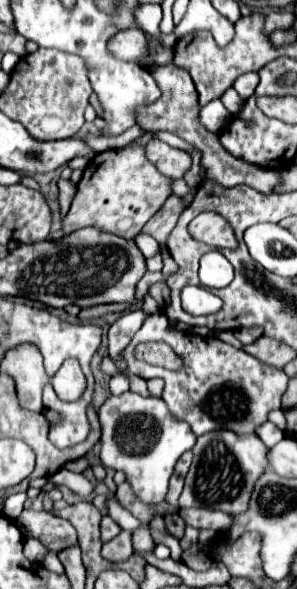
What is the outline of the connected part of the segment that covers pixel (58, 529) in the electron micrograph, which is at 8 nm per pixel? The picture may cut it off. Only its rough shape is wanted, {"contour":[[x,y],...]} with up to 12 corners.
{"contour":[[25,509],[17,527],[25,537],[61,551],[77,541],[73,525],[47,511]]}

